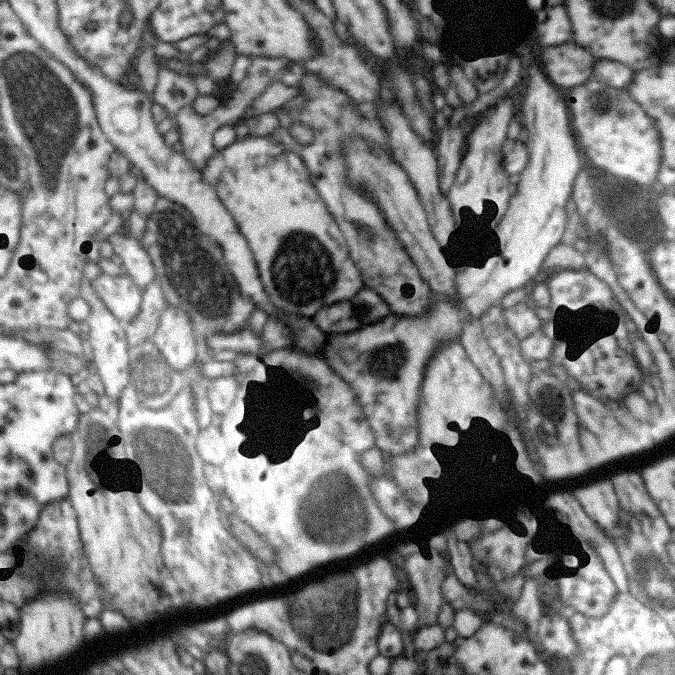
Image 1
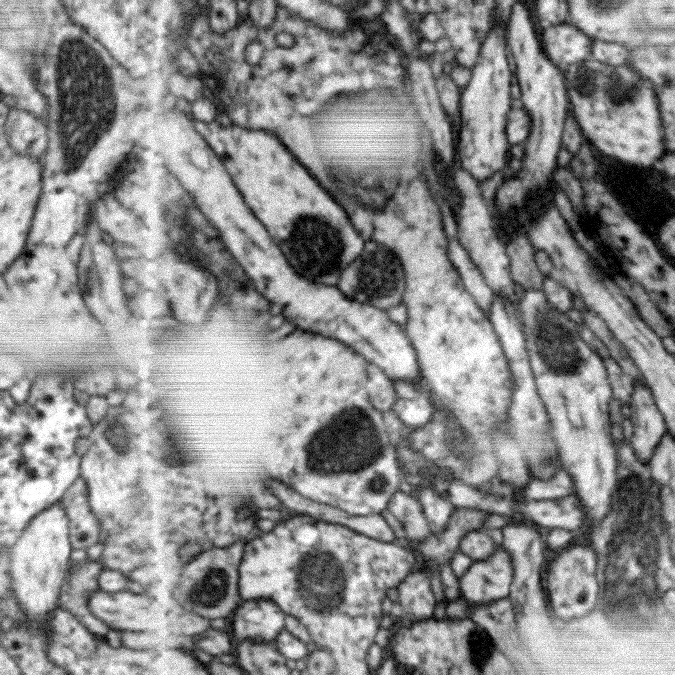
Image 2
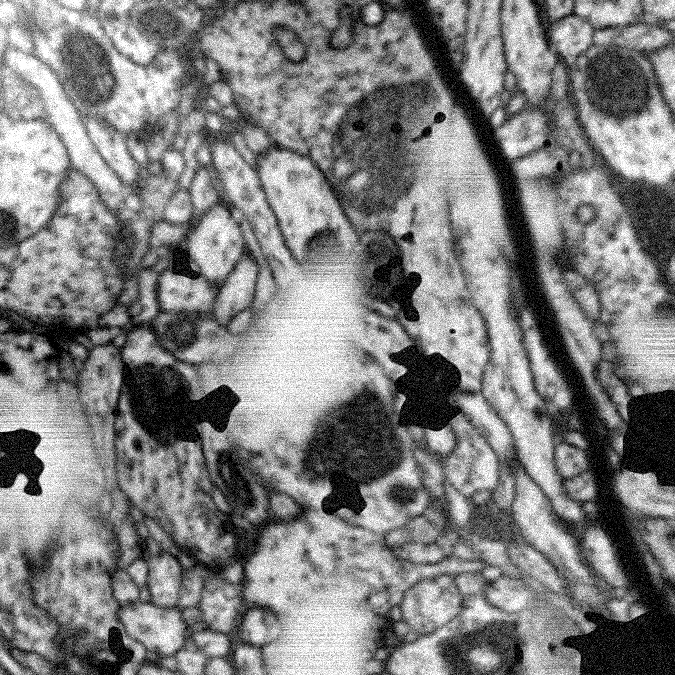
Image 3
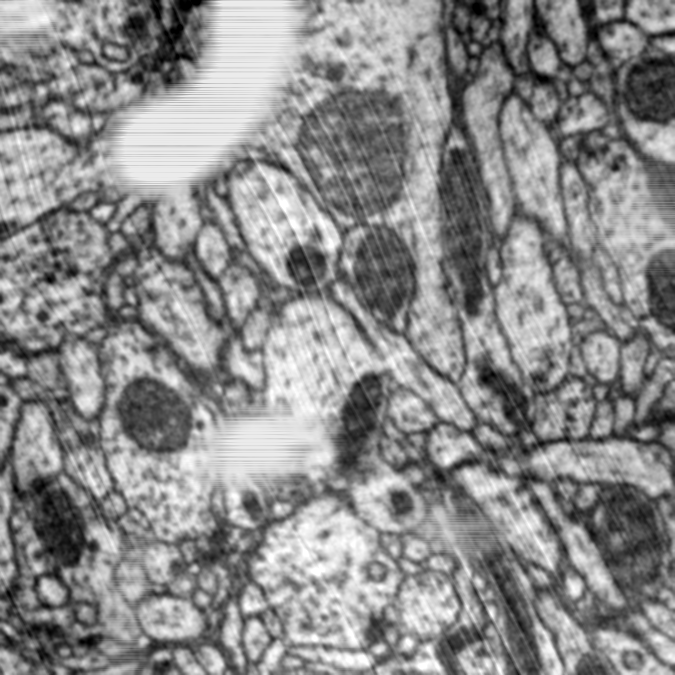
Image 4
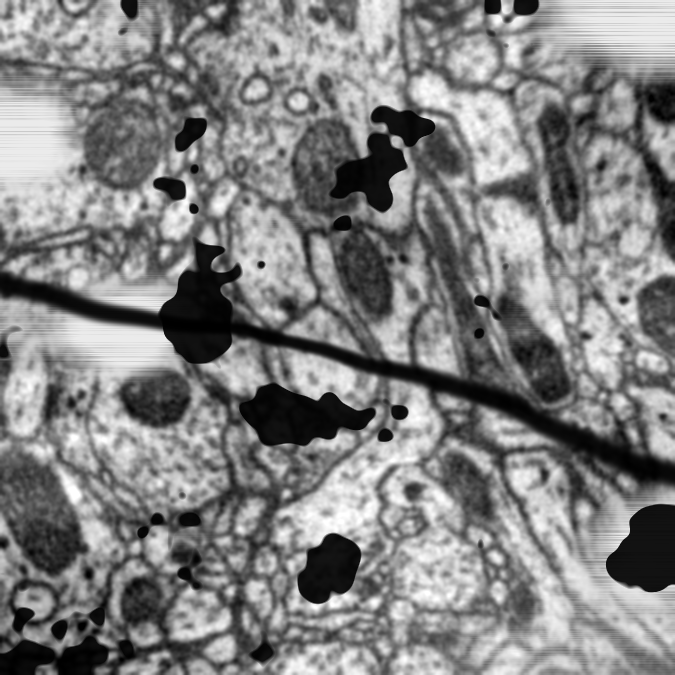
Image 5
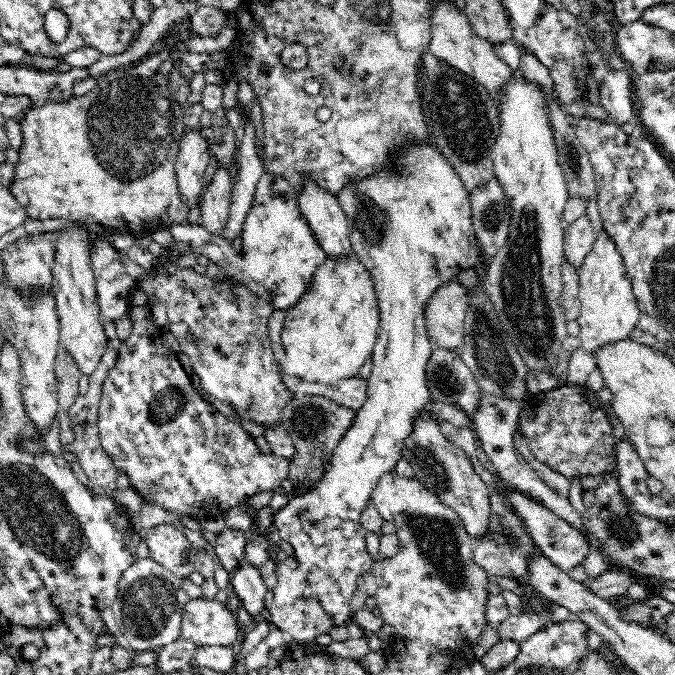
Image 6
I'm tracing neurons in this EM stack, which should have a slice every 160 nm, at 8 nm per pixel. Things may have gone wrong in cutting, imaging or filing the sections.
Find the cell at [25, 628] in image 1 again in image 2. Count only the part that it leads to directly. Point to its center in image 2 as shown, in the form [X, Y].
[40, 555]

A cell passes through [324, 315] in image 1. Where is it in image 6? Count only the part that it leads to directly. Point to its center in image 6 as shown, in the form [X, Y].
[412, 222]

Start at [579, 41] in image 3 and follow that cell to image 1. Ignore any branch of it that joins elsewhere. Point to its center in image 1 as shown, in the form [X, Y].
[567, 66]

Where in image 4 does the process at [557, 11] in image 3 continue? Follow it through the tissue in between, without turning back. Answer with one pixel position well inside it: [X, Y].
[608, 7]

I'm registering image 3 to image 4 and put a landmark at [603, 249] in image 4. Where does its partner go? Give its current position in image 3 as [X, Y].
[585, 281]

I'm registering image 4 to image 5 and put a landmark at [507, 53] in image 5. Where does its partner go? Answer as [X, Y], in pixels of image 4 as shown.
[524, 41]

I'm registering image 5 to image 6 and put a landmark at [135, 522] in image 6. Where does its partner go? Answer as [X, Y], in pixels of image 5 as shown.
[129, 510]

